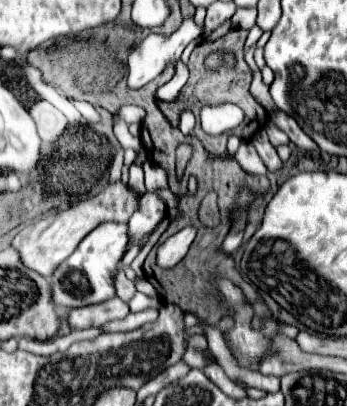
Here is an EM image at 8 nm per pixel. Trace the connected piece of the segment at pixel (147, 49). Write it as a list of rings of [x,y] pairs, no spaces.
[[[186,18],[172,34],[148,34],[128,56],[128,88],[142,88],[168,64],[176,66],[184,48],[200,38],[204,28]]]

